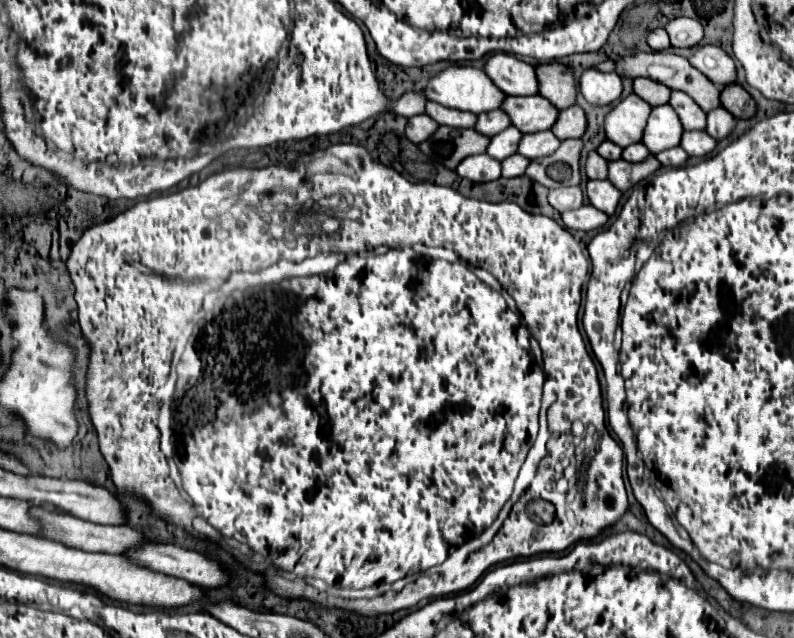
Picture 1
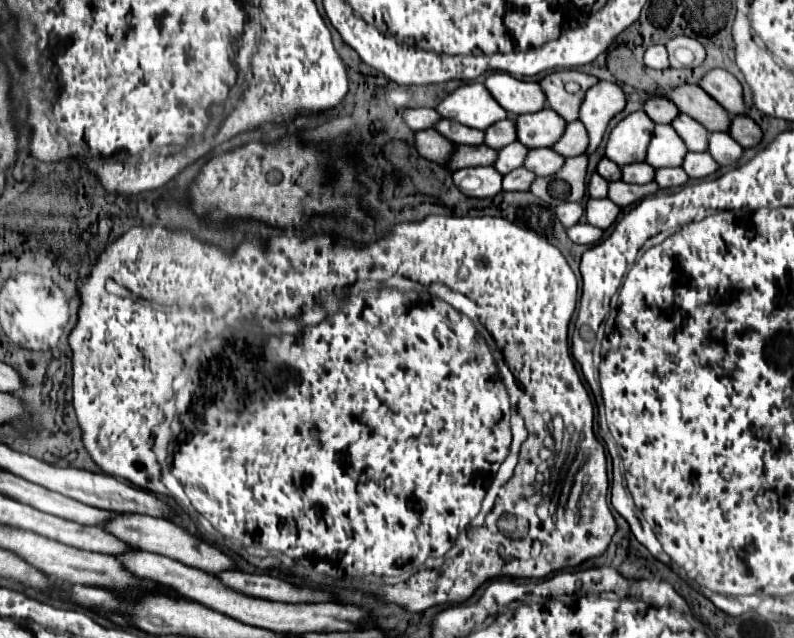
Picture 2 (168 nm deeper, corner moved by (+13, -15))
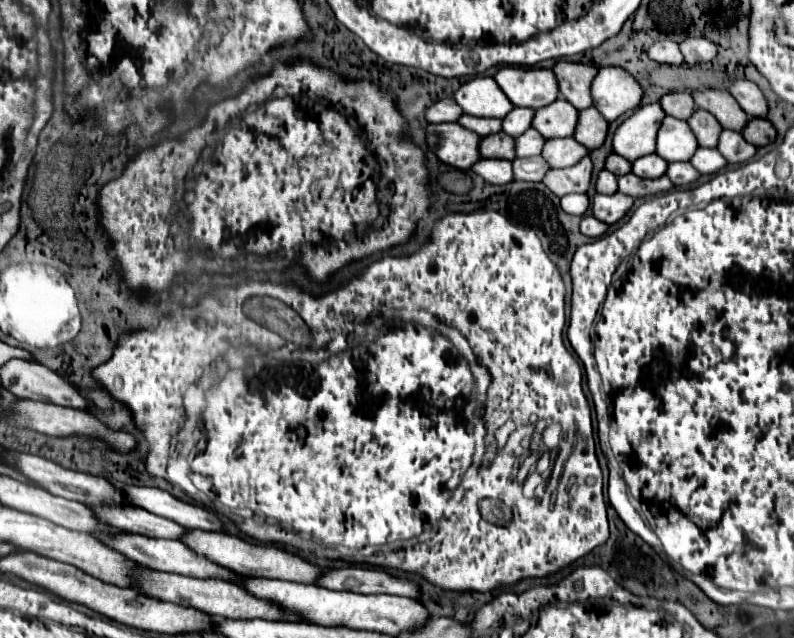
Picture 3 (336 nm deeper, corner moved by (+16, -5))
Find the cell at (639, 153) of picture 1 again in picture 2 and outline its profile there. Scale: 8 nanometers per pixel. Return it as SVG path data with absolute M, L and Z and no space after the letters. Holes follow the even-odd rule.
M631 163L625 165L621 171L623 171L623 181L627 183L645 185L655 179L655 167L651 167L649 163Z

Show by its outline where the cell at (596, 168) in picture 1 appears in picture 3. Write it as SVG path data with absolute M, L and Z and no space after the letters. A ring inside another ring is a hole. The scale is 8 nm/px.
M602 169L598 173L598 179L596 179L596 191L598 193L604 193L604 195L612 195L618 191L618 183L616 183L616 175L612 175L610 171Z

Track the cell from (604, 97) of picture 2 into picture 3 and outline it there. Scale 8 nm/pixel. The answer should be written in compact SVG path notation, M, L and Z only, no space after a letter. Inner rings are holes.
M602 67L590 87L594 107L606 121L614 121L640 105L642 89L636 79L620 67Z

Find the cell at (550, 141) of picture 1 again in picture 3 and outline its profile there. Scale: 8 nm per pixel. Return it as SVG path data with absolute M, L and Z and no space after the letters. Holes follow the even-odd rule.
M572 137L546 141L542 149L542 157L548 161L550 167L576 165L584 155L588 155L588 149L584 145L578 145Z

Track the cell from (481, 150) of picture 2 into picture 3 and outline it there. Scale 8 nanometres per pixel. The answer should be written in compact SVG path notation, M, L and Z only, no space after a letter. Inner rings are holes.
M494 133L488 137L482 137L480 141L480 155L482 157L494 157L494 159L514 159L514 139L506 133Z

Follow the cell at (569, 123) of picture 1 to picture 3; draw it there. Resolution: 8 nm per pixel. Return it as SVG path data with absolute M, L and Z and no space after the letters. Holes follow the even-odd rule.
M590 107L590 109L584 109L578 113L578 123L576 123L572 137L580 145L584 145L588 149L596 149L604 143L606 131L608 131L608 123L594 107Z

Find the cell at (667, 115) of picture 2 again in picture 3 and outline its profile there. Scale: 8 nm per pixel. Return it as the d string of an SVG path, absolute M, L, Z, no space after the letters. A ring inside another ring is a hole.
M688 91L684 93L666 93L660 99L660 107L664 109L666 115L672 115L676 119L686 119L694 111L694 101Z

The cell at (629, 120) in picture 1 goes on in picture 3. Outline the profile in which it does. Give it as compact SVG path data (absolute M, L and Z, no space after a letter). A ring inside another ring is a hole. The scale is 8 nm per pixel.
M658 103L640 105L628 119L620 123L612 137L614 151L624 159L638 159L656 149L656 131L666 113Z

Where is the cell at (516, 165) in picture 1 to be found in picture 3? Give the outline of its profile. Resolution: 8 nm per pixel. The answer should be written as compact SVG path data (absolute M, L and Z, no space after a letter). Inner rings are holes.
M528 157L528 159L514 159L512 171L516 181L542 181L548 171L548 163L542 157Z

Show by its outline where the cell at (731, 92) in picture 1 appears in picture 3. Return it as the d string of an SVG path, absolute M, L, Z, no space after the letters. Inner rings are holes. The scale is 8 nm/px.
M752 117L746 127L742 129L742 137L756 145L756 147L762 147L762 145L768 145L774 141L776 137L776 129L772 127L772 123L768 119L760 119L760 117Z

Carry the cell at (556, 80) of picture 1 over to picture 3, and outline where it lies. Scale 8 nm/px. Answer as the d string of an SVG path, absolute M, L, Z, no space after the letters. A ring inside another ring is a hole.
M558 61L552 67L552 71L556 75L560 95L570 105L574 105L578 111L592 105L590 83L598 73L596 67L584 65L584 63L572 63L572 61Z

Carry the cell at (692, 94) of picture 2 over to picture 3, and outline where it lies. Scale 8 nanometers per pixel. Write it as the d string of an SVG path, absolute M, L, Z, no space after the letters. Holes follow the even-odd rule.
M720 89L692 91L692 99L696 101L696 107L710 111L724 129L742 131L742 127L748 123L748 115L740 109L736 101L732 101L728 91L720 91Z

